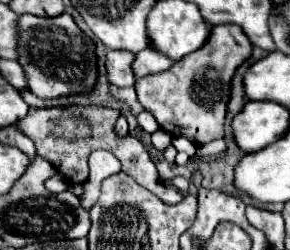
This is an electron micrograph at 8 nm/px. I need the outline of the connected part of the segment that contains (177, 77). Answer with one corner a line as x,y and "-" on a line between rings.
218,25
210,37
212,39
208,39
202,49
186,55
168,71
140,77
140,81
134,83
138,101
156,117
160,129
172,137
186,137
194,145
204,145
224,137
226,79
230,101
234,71
252,55
252,43
238,25

